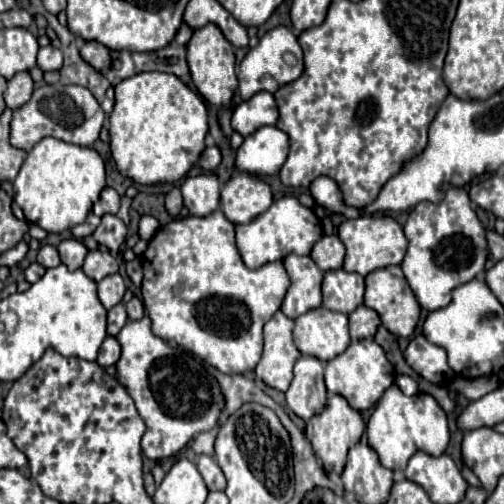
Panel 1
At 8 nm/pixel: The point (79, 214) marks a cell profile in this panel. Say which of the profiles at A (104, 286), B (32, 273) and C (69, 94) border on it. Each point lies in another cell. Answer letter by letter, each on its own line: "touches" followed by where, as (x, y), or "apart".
A: apart
B: apart
C: touches (60, 140)

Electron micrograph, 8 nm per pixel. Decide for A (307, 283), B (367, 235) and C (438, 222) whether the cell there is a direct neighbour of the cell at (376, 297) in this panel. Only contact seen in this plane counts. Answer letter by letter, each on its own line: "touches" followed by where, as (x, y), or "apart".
A: apart
B: touches (381, 267)
C: touches (410, 286)

